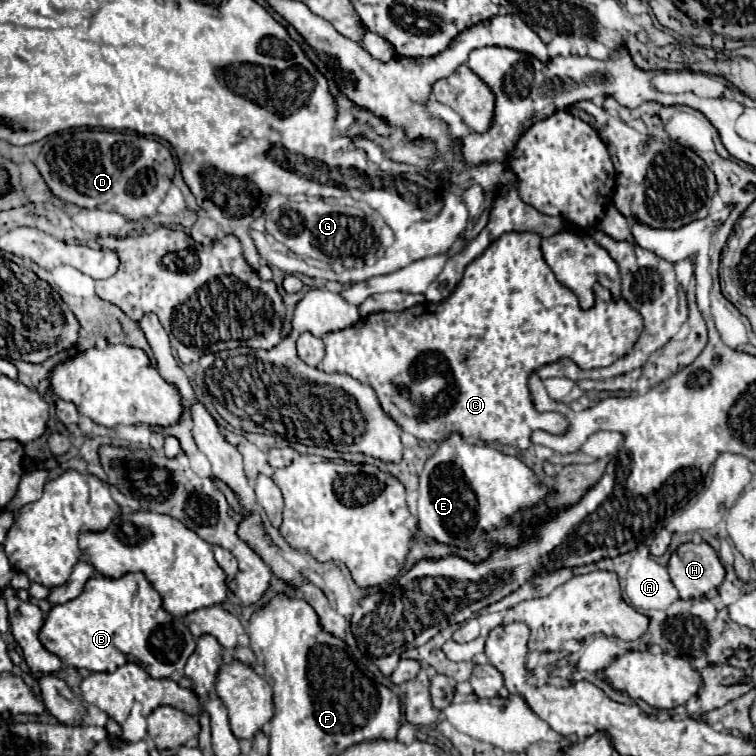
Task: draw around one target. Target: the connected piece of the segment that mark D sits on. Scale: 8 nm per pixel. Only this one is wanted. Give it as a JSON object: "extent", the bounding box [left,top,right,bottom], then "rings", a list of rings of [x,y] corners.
{"extent":[36,130,174,220],"rings":[[[66,130],[50,136],[36,166],[48,188],[66,202],[82,208],[114,210],[128,220],[154,216],[174,178],[174,160],[166,146],[136,132]]]}

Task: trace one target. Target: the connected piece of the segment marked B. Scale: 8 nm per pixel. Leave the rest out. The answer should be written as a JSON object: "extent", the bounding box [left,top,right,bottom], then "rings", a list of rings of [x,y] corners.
{"extent":[40,574,194,678],"rings":[[[96,574],[78,598],[50,608],[40,630],[40,642],[66,666],[114,672],[118,666],[134,662],[152,678],[168,678],[184,670],[186,658],[194,652],[190,630],[182,620],[162,610],[162,600],[144,574],[124,574],[120,578]]]}

